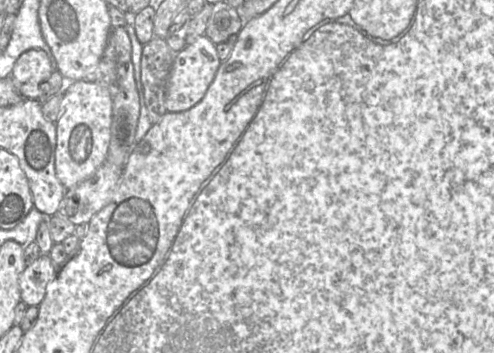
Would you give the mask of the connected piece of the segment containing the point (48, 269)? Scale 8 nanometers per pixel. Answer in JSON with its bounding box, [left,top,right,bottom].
[19,254,57,306]

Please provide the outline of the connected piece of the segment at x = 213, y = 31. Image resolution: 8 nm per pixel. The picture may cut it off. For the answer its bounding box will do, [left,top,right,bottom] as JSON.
[205,1,243,45]

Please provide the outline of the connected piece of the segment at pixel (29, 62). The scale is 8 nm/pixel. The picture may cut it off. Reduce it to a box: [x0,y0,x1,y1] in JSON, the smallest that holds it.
[10,49,54,99]

